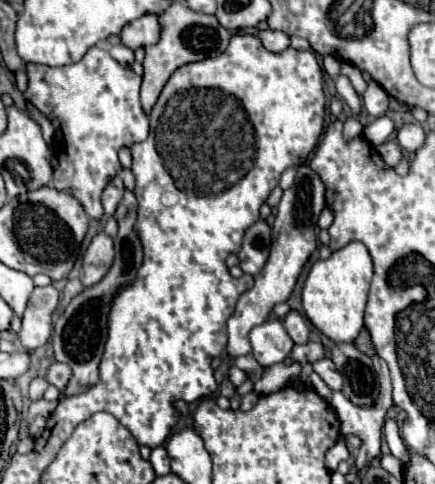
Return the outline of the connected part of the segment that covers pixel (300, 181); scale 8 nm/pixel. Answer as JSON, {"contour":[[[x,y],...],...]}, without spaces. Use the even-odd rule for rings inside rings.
{"contour":[[[300,165],[296,171],[294,185],[284,191],[282,201],[278,205],[278,215],[272,225],[270,257],[264,269],[254,277],[252,289],[240,295],[236,309],[232,317],[228,319],[228,347],[226,349],[230,357],[250,355],[252,353],[252,347],[248,341],[250,329],[256,327],[258,323],[264,323],[276,303],[284,303],[290,297],[304,263],[308,261],[308,257],[318,245],[316,243],[316,223],[318,223],[318,215],[324,209],[324,205],[326,205],[326,185],[322,183],[318,173],[310,165]]]}

